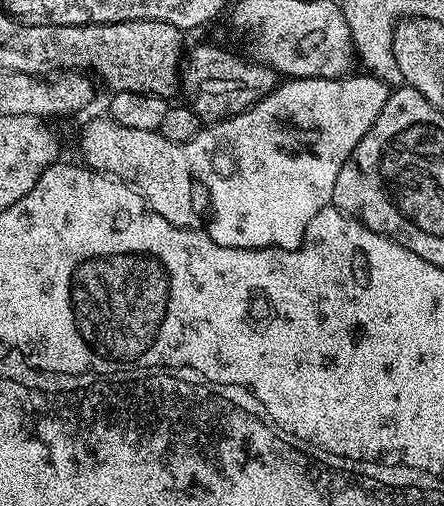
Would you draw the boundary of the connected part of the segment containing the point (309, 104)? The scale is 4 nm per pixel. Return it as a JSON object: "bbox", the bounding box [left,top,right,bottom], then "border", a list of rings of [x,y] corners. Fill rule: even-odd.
{"bbox":[80,75,390,249],"border":[[[349,75],[347,77],[335,77],[334,79],[326,79],[325,77],[297,77],[295,79],[285,80],[283,83],[277,84],[275,89],[269,91],[260,101],[254,102],[248,109],[243,109],[241,113],[235,113],[232,117],[227,117],[224,121],[213,121],[205,124],[198,131],[198,135],[194,135],[194,139],[190,139],[186,143],[170,143],[170,139],[166,139],[159,131],[137,131],[134,127],[122,127],[122,123],[113,121],[107,116],[101,115],[96,117],[84,130],[80,133],[80,153],[83,164],[89,169],[94,169],[98,173],[105,173],[107,177],[115,177],[117,181],[125,181],[127,185],[137,189],[148,202],[148,208],[153,209],[158,215],[162,215],[162,219],[166,219],[170,223],[174,223],[183,229],[198,229],[200,232],[205,233],[207,237],[214,243],[218,243],[222,247],[234,247],[235,249],[298,249],[304,242],[304,232],[310,223],[310,219],[314,219],[314,215],[318,215],[318,211],[329,208],[332,205],[332,196],[334,195],[334,179],[338,179],[338,171],[342,171],[342,163],[346,163],[346,159],[354,151],[354,147],[358,147],[358,143],[362,139],[362,135],[366,135],[366,131],[370,131],[370,127],[374,123],[374,119],[378,115],[378,111],[382,111],[382,107],[386,103],[390,89],[384,82],[379,81],[374,76],[363,75],[364,77],[356,77],[357,75]]]}

